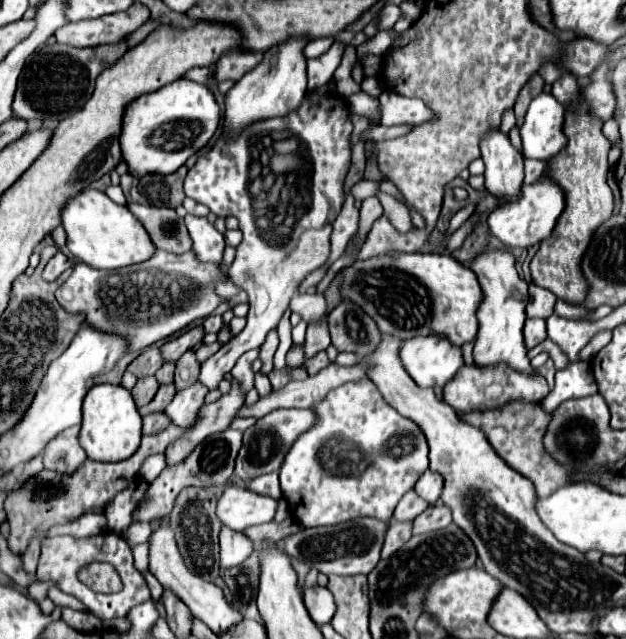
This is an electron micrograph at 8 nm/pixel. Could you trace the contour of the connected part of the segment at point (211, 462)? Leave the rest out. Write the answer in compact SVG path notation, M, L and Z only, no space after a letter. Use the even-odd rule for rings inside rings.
M233 429L211 435L203 443L199 443L195 447L195 451L183 463L163 469L161 475L151 483L151 487L147 491L147 499L133 511L133 515L131 515L133 521L151 521L155 517L169 515L179 491L189 485L197 485L197 487L213 487L213 485L223 487L223 485L227 485L227 481L231 479L233 469L235 469L235 457L241 447L241 439L243 439L243 433L233 431Z

